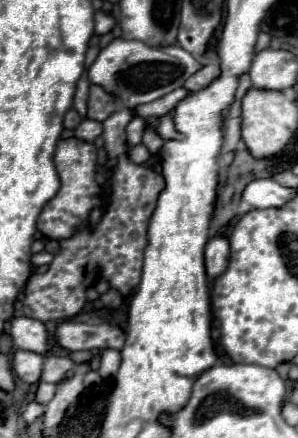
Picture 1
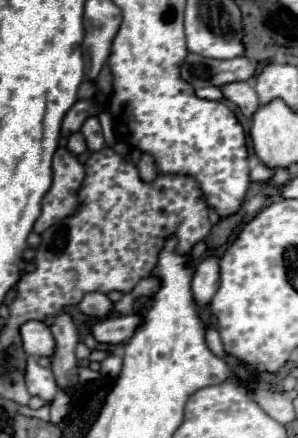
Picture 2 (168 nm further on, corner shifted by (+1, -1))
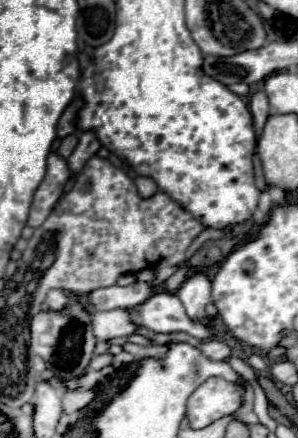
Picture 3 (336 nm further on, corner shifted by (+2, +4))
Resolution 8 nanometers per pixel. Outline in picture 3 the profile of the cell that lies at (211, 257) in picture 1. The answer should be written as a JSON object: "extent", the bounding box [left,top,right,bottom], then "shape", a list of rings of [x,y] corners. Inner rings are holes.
{"extent":[176,271,212,319],"shape":[[[198,271],[182,283],[176,295],[182,301],[186,313],[190,313],[190,317],[202,319],[206,317],[206,305],[212,301],[210,293],[212,293],[212,281],[204,271]]]}

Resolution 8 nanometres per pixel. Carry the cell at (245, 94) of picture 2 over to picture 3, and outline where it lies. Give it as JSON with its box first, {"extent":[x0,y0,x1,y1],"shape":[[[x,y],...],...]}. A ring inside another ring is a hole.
{"extent":[249,90,270,135],"shape":[[[257,90],[252,93],[249,109],[250,113],[252,113],[252,119],[254,119],[254,131],[256,131],[256,135],[260,135],[262,133],[262,127],[264,127],[264,121],[270,115],[270,103],[266,105],[264,91]]]}

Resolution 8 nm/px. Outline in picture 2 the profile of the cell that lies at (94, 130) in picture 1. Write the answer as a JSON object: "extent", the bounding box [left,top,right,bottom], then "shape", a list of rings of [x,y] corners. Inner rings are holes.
{"extent":[67,132,87,156],"shape":[[[75,132],[75,134],[69,136],[67,150],[69,150],[71,154],[75,154],[75,156],[79,156],[79,154],[83,154],[83,152],[87,150],[87,144],[85,144],[85,138],[83,138],[81,132]]]}

